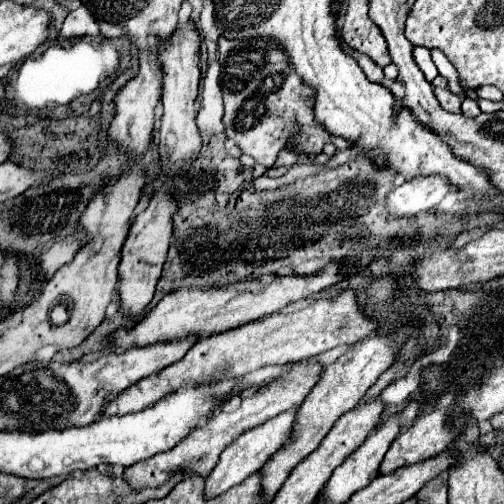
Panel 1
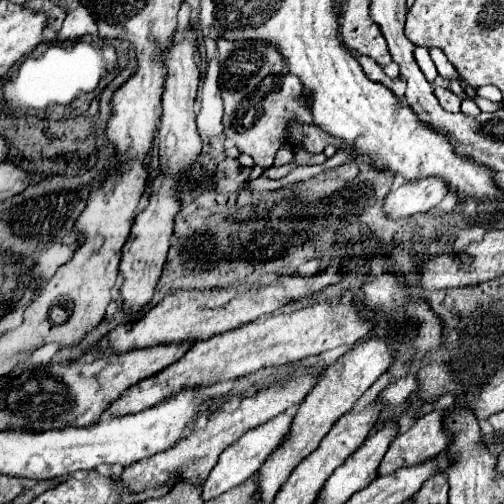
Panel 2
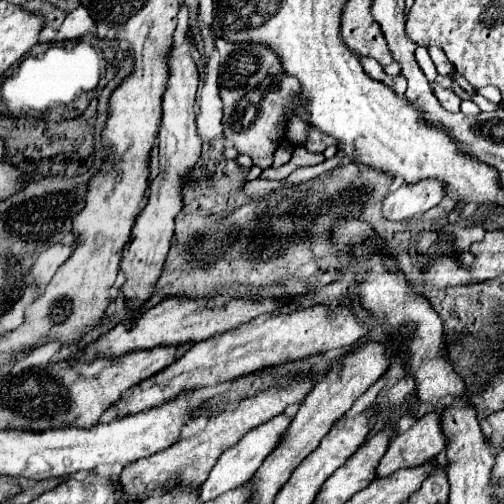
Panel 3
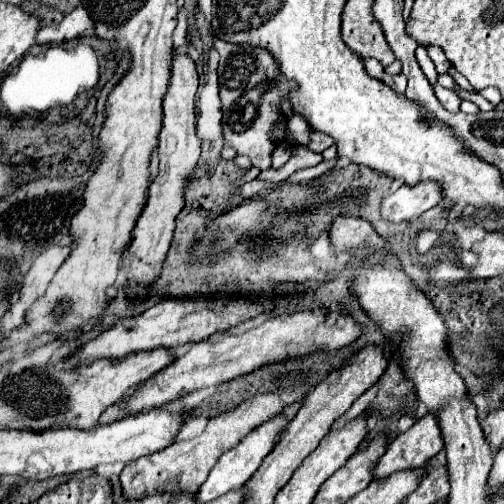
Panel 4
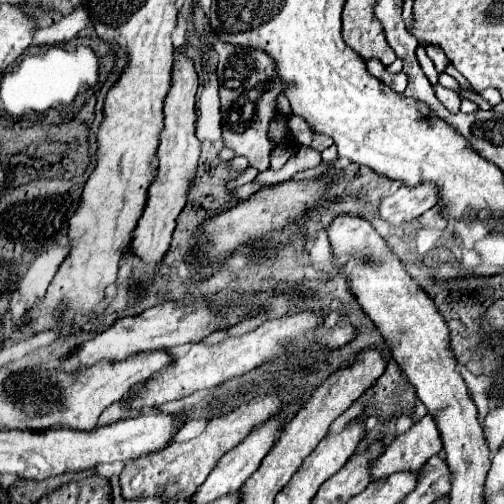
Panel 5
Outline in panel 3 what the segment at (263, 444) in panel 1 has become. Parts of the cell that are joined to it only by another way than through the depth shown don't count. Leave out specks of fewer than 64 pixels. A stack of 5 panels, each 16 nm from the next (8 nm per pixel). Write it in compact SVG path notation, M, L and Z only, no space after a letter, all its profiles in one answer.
M278 414L276 418L260 424L258 428L250 430L238 444L234 444L232 448L228 448L228 452L224 452L220 458L218 458L218 464L212 468L208 480L202 484L200 488L200 502L206 502L206 500L214 500L218 498L220 494L228 492L228 490L234 490L234 488L240 488L244 482L248 482L254 472L260 468L260 464L264 462L264 458L274 450L274 446L280 442L280 436L286 432L290 424L290 416L286 414Z

